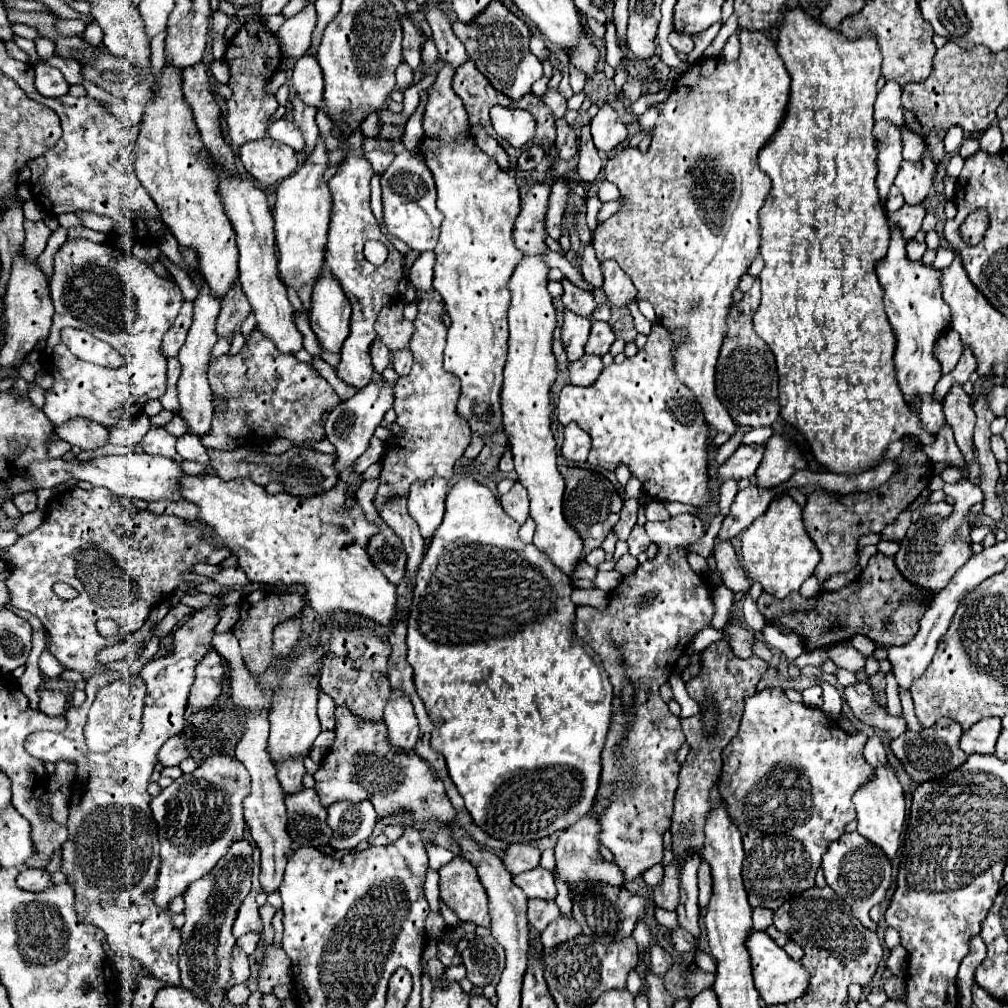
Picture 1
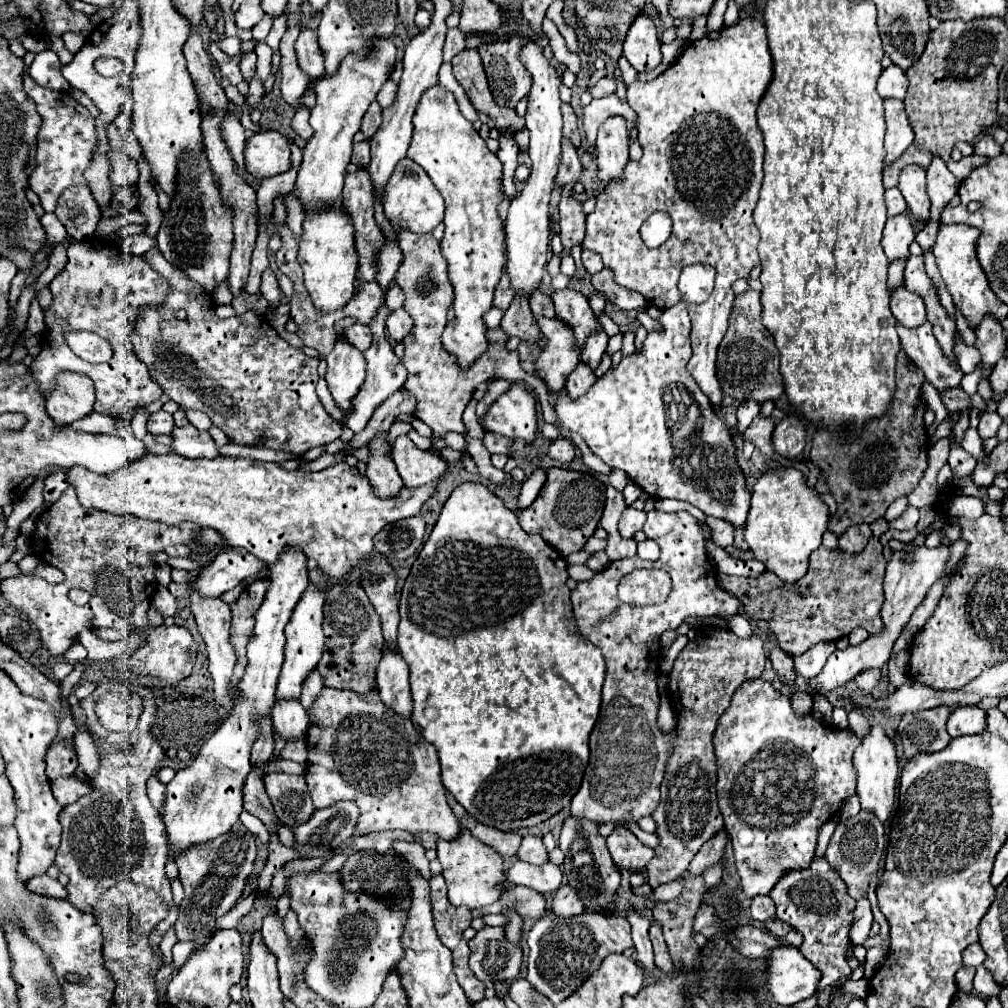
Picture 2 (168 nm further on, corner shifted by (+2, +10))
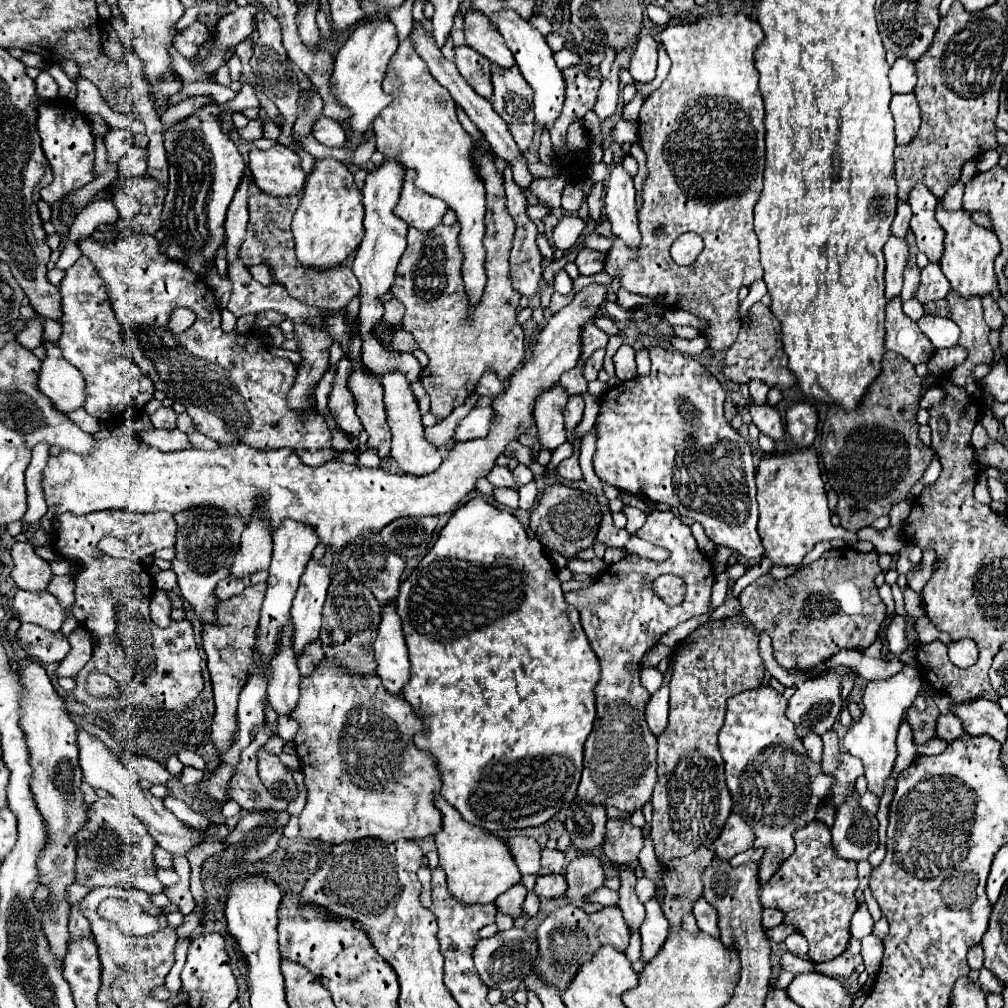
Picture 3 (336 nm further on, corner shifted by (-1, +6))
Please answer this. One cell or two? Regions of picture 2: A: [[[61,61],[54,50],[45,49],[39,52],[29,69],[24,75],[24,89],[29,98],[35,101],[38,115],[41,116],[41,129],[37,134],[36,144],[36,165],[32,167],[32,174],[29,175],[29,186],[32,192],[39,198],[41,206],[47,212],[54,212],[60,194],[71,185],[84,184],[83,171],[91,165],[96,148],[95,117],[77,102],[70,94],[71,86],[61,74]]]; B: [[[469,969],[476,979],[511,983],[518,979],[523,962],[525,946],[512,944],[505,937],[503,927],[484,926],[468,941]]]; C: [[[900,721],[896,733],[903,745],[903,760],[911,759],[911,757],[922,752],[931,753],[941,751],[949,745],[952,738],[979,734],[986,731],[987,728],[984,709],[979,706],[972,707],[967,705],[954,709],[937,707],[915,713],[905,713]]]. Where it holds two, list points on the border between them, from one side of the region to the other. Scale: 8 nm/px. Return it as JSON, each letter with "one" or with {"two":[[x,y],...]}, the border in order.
{"A":{"two":[[26,74],[38,85],[69,93]]},"B":"one","C":{"two":[[952,709],[945,722],[946,731],[952,737]]}}

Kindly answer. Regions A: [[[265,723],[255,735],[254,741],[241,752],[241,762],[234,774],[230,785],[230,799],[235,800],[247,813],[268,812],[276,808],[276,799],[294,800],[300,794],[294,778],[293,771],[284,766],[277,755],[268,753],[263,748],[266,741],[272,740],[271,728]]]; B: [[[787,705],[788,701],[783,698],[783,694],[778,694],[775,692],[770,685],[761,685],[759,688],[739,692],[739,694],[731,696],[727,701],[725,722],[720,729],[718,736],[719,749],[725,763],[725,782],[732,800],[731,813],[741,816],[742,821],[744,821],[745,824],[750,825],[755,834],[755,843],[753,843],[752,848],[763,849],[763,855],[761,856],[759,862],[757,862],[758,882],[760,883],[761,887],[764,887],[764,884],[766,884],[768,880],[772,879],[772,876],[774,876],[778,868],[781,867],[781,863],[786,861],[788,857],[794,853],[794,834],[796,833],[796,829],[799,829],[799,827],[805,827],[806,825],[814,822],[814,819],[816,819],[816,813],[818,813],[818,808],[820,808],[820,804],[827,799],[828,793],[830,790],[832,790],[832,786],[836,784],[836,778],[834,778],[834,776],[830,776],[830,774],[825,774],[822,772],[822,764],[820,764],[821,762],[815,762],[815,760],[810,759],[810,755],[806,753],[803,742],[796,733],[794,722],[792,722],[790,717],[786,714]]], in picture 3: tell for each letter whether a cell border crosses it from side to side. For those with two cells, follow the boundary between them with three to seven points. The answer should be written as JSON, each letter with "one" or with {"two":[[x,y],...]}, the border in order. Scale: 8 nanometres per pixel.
{"A":{"two":[[262,747],[256,754],[259,779],[266,790],[277,798]]},"B":"one"}

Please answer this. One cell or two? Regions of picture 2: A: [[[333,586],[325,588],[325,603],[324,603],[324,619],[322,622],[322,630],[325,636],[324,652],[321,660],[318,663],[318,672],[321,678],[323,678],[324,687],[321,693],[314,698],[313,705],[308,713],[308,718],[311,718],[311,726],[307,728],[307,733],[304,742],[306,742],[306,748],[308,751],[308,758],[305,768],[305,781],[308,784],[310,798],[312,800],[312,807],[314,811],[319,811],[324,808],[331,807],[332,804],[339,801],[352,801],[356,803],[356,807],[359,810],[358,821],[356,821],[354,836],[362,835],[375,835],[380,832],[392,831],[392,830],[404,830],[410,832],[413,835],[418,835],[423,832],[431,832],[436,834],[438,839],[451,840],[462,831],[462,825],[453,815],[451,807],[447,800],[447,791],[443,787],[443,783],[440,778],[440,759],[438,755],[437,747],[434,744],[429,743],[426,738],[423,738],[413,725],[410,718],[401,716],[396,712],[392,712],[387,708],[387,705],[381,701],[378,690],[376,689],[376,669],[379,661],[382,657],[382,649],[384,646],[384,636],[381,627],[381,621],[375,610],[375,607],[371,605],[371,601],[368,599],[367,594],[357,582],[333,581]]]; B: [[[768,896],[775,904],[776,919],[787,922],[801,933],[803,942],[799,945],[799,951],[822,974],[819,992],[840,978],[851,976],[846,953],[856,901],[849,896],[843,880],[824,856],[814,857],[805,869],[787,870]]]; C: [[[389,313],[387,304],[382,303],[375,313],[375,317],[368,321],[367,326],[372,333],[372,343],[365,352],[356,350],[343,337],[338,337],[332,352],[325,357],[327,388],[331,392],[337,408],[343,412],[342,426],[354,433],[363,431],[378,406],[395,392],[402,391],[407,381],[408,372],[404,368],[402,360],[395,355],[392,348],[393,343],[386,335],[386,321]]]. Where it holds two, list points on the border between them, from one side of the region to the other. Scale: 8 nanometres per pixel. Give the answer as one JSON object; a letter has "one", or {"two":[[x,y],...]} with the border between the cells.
{"A":{"two":[[324,687],[350,689],[358,693],[367,693],[375,687]]},"B":"one","C":{"two":[[363,352],[365,360],[363,380],[353,398],[349,412],[344,415]]}}

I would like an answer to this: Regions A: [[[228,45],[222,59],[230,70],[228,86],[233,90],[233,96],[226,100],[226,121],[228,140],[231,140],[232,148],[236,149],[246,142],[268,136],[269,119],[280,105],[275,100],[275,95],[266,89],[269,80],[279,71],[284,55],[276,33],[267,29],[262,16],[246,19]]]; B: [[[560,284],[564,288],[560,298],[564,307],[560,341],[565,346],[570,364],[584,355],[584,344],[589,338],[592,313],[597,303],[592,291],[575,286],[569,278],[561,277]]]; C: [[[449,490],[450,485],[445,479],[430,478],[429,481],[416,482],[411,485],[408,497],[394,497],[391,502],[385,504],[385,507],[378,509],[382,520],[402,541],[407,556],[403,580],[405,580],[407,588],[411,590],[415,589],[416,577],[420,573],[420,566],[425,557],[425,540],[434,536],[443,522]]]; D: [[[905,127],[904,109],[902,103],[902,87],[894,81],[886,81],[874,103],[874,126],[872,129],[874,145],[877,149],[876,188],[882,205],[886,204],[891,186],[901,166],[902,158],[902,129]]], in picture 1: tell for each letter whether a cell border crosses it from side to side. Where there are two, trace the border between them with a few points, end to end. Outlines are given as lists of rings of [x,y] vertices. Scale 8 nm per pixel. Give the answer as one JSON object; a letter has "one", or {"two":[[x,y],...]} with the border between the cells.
{"A":"one","B":{"two":[[564,309],[571,309],[591,319]]},"C":{"two":[[408,497],[408,515],[417,524],[419,533],[424,540]]},"D":{"two":[[874,121],[888,120],[901,129]]}}

